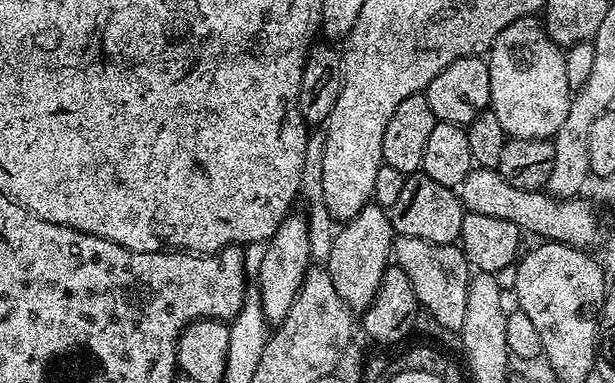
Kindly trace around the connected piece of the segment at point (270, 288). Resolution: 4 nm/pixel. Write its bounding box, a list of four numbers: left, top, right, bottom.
[256,213,312,325]

